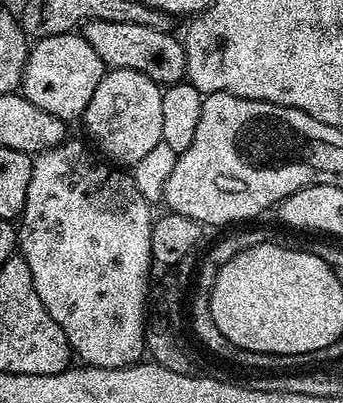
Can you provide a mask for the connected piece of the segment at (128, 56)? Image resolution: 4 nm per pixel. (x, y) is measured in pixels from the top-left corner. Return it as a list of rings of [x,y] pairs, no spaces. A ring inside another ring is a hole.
[[[87,21],[80,26],[81,36],[95,47],[95,55],[109,69],[130,69],[146,73],[158,85],[177,85],[186,80],[185,46],[173,38],[172,32],[155,31],[155,27],[139,27],[139,23],[103,23]]]

